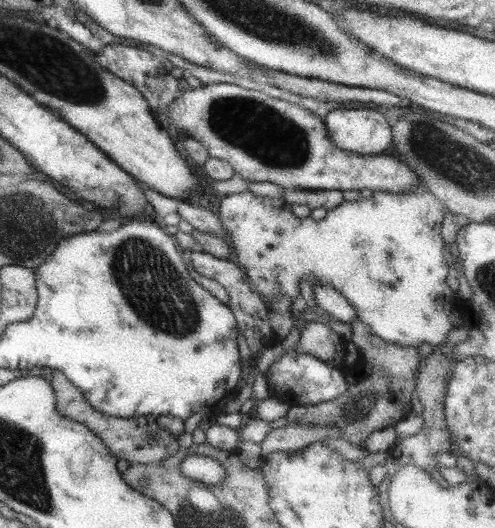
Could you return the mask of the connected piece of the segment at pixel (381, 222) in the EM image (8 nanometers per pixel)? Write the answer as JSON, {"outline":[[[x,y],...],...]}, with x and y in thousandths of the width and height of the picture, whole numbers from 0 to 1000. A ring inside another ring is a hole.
{"outline":[[[848,350],[836,364],[756,364],[745,377],[729,375],[725,381],[695,381],[689,388],[675,392],[675,396],[663,398],[646,419],[634,419],[626,409],[616,413],[598,411],[598,407],[590,405],[588,388],[574,383],[568,375],[519,373],[497,360],[455,371],[444,381],[440,411],[451,436],[459,443],[461,462],[473,472],[469,479],[477,487],[477,498],[497,513],[495,521],[513,555],[529,563],[539,574],[545,574],[554,563],[566,559],[578,559],[592,570],[602,551],[606,551],[606,545],[602,545],[606,528],[626,525],[630,536],[663,536],[677,549],[683,549],[699,566],[699,572],[717,587],[719,600],[731,612],[739,612],[756,634],[776,642],[776,646],[800,650],[800,653],[832,653],[832,657],[844,657],[851,650],[889,655],[901,646],[905,629],[915,619],[909,608],[909,587],[919,585],[919,570],[927,564],[921,553],[911,549],[905,538],[901,538],[907,502],[903,502],[901,491],[897,491],[893,481],[897,460],[889,447],[889,424],[897,415],[897,396],[855,350]]]}

